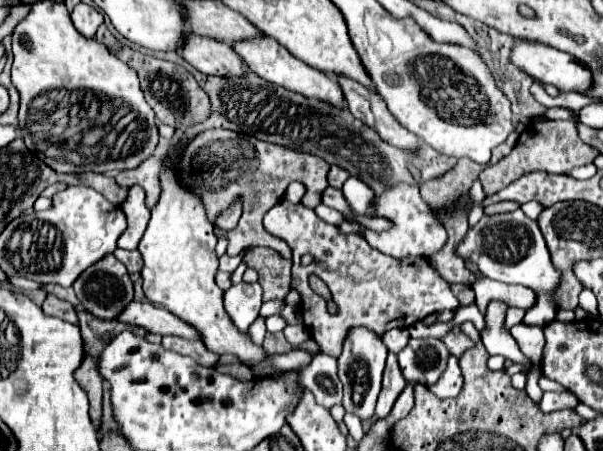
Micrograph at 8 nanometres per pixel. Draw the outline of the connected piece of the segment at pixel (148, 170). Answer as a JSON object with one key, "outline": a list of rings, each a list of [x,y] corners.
{"outline":[[[153,155],[147,161],[143,161],[137,169],[121,171],[115,179],[123,187],[141,185],[147,191],[147,207],[151,209],[157,203],[157,197],[161,193],[161,185],[159,185],[159,169],[161,169],[161,165],[163,165],[163,155]]]}

